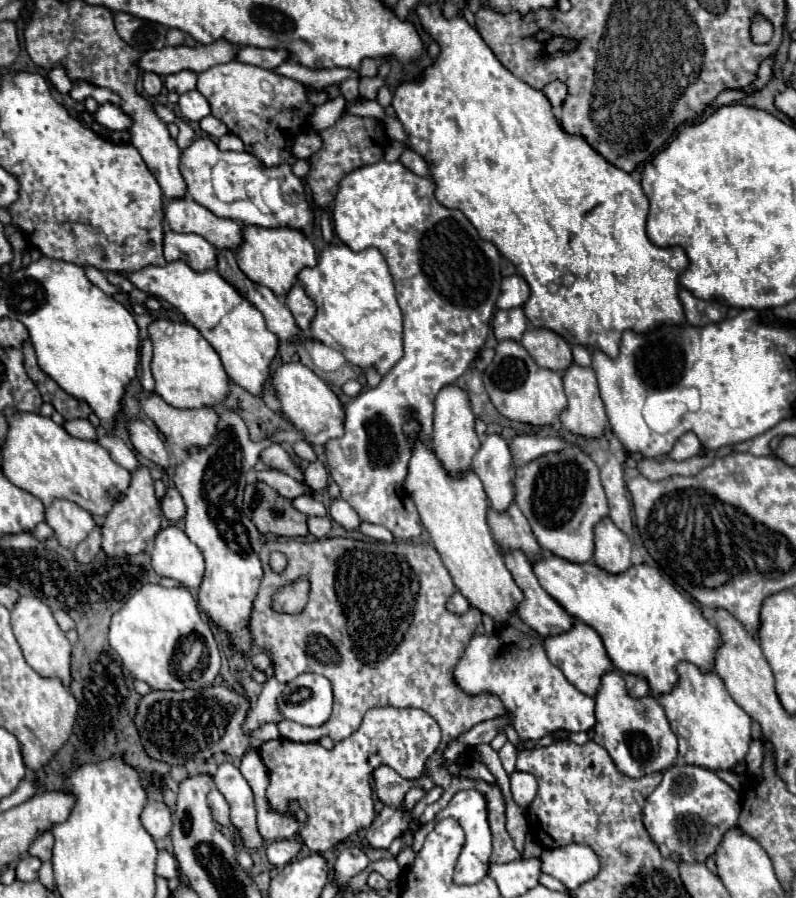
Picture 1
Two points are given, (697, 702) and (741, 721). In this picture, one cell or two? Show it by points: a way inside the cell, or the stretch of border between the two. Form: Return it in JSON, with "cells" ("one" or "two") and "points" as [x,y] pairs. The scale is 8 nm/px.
{"cells":"one","points":[[714,716]]}

